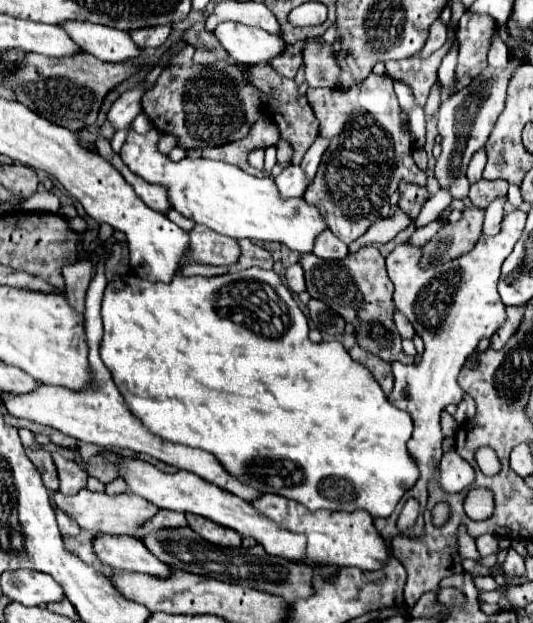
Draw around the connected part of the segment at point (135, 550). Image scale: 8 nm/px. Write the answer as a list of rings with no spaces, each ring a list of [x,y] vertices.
[[[102,534],[92,544],[98,560],[116,570],[142,572],[156,578],[168,578],[172,574],[172,566],[160,562],[140,540],[132,536]]]

